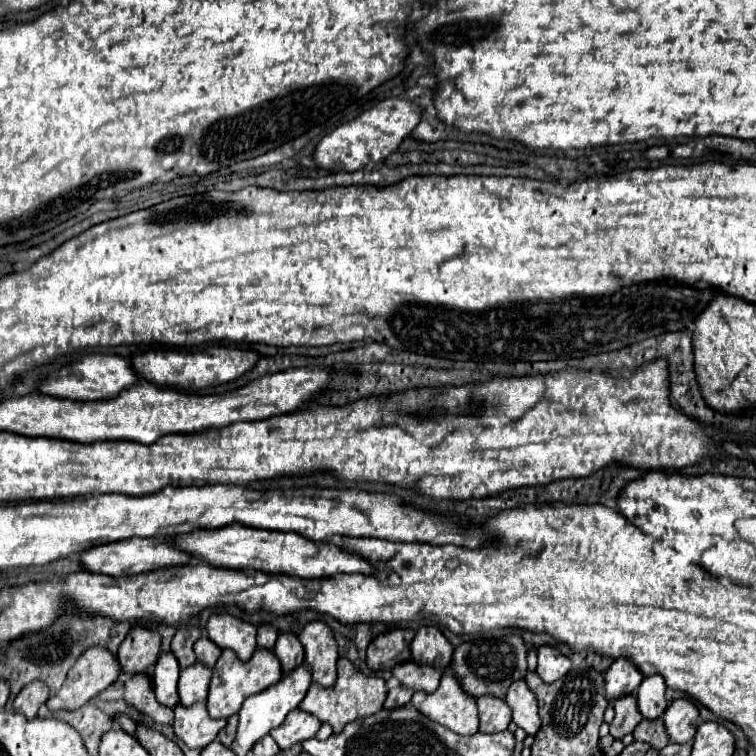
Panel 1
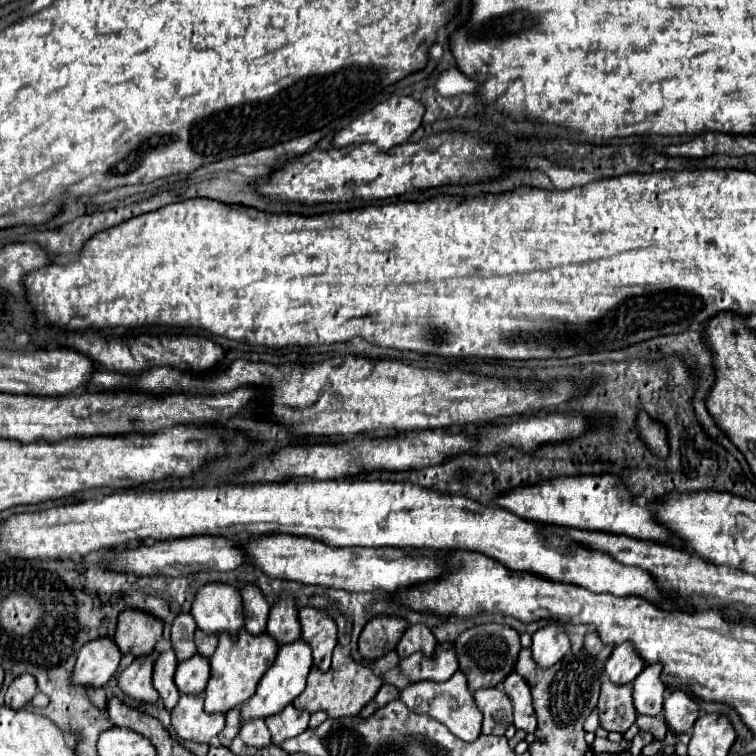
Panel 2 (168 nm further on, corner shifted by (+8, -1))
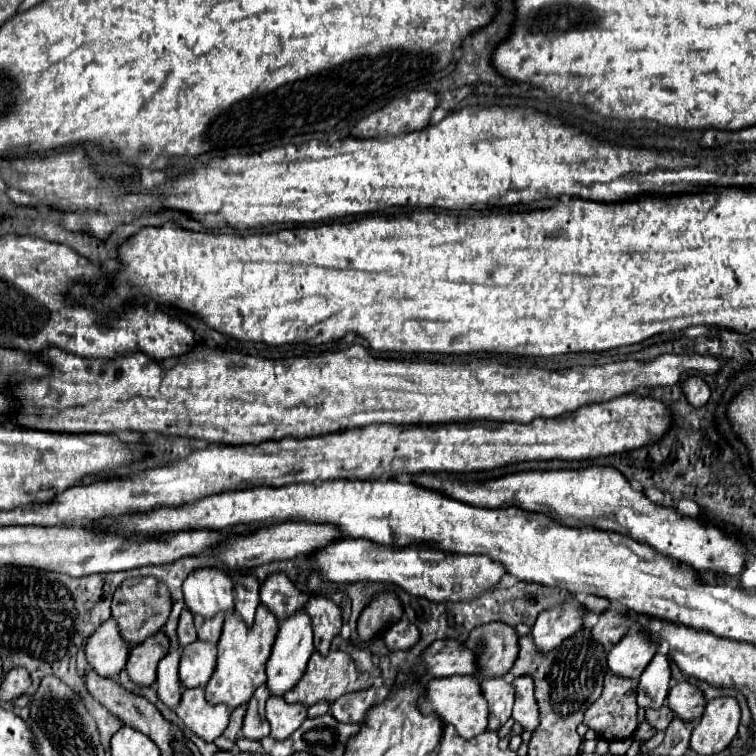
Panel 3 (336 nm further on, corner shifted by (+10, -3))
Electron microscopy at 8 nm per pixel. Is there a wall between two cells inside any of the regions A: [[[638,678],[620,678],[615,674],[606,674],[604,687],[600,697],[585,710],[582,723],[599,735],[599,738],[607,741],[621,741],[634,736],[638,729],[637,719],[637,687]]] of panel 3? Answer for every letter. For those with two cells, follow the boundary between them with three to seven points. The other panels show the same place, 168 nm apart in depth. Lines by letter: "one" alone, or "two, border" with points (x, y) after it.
A: one

